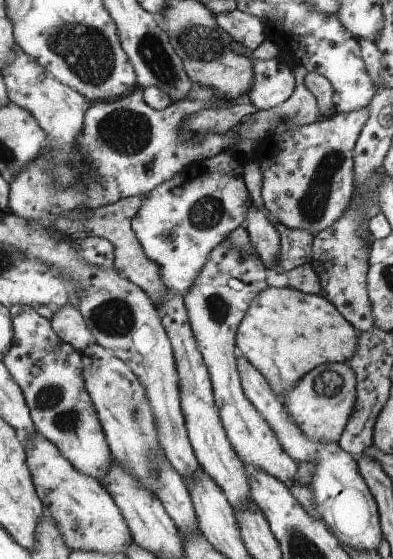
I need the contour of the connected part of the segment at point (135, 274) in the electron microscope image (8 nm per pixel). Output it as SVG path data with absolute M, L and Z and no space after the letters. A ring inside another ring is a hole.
M144 194L128 196L128 198L121 198L118 202L113 202L109 205L86 209L77 219L60 217L55 219L53 224L58 232L72 242L82 237L104 237L113 242L116 247L115 259L113 260L114 268L134 284L142 287L142 290L146 291L152 301L159 305L163 299L163 292L166 290L166 286L162 283L159 275L160 268L145 255L142 245L138 242L134 231L131 229L131 219L139 210L142 199L144 199Z

